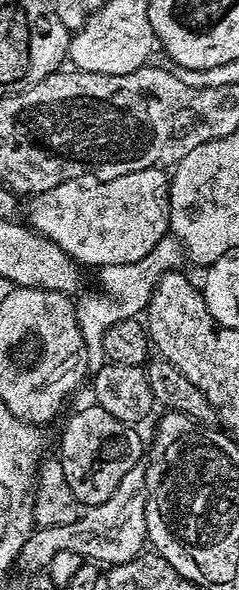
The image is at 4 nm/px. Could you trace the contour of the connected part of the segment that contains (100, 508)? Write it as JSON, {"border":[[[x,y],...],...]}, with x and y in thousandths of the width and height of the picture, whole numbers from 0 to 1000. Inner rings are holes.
{"border":[[[586,785],[510,807],[506,819],[456,847],[372,859],[301,886],[146,897],[84,931],[79,954],[142,973],[209,961],[243,936],[326,939],[343,949],[393,951],[444,959],[540,953],[598,937],[615,920],[607,858],[619,846],[615,792]]]}

